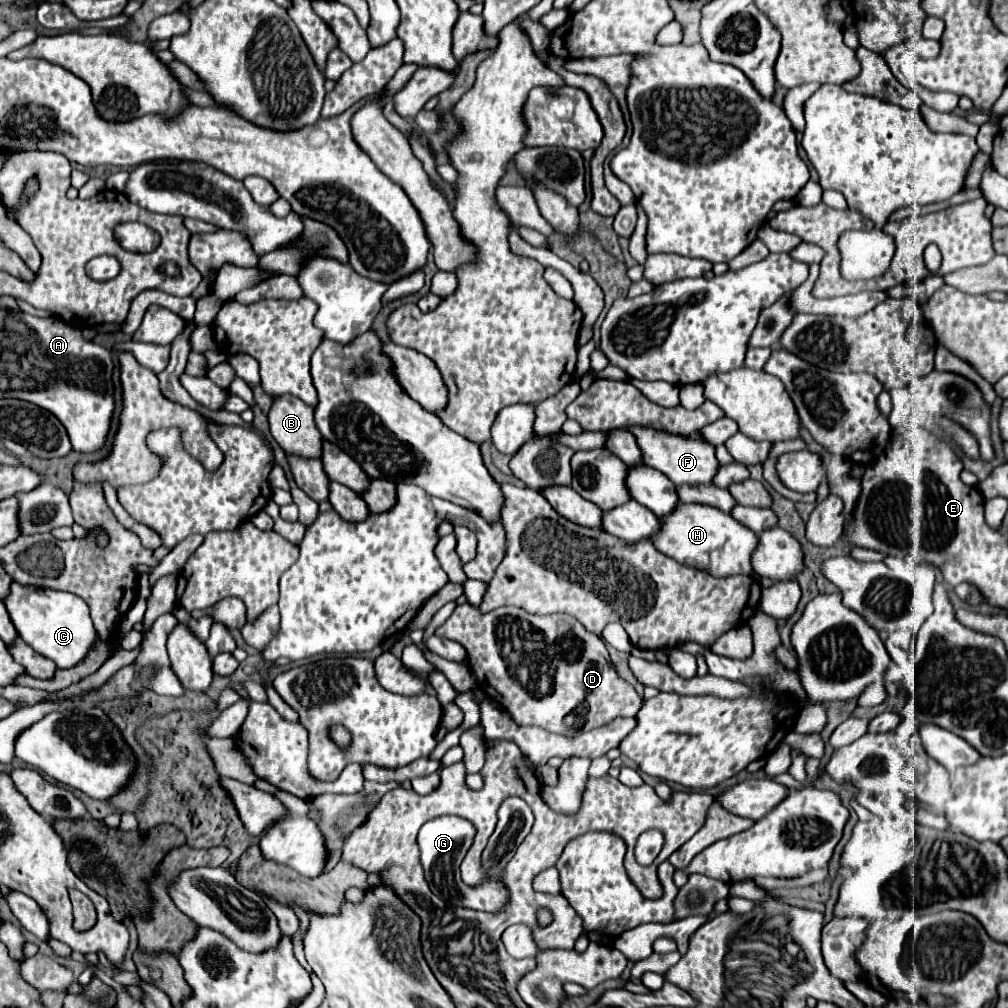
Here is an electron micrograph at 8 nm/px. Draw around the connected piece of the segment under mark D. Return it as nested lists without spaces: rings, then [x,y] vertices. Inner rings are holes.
[[[463,603],[435,635],[465,645],[469,667],[485,689],[495,689],[497,701],[517,725],[539,725],[551,733],[577,737],[615,717],[633,717],[643,703],[643,697],[613,669],[605,643],[565,613],[531,615],[519,607],[479,613],[477,607]],[[547,679],[555,685],[543,685]]]

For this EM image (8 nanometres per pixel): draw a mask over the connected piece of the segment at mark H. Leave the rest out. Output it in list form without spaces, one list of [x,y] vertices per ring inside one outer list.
[[[679,503],[671,515],[661,519],[661,523],[663,527],[655,535],[653,545],[667,557],[675,559],[677,563],[707,571],[709,575],[717,579],[733,577],[733,575],[751,575],[753,579],[759,579],[759,575],[753,571],[749,563],[753,551],[759,545],[757,535],[745,529],[741,523],[737,523],[731,515],[725,515],[723,511],[717,511],[715,507]]]

